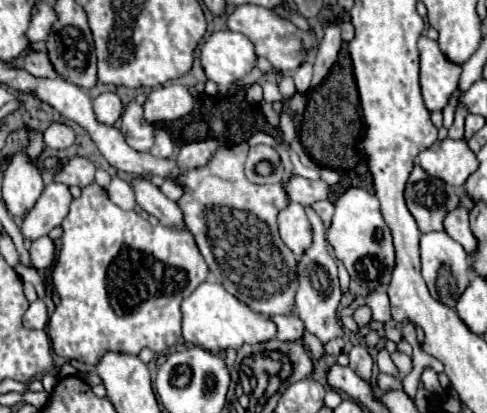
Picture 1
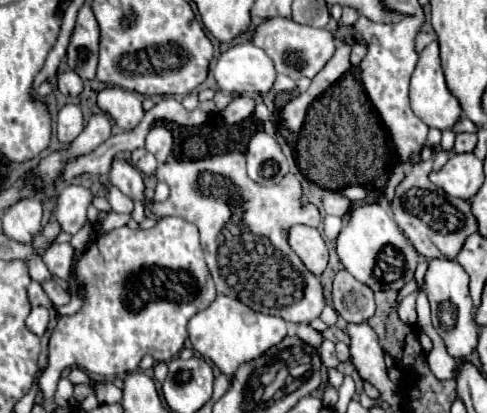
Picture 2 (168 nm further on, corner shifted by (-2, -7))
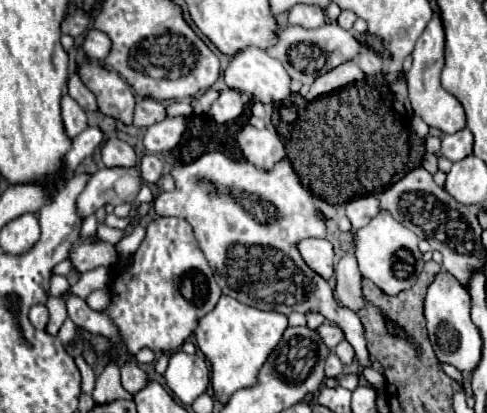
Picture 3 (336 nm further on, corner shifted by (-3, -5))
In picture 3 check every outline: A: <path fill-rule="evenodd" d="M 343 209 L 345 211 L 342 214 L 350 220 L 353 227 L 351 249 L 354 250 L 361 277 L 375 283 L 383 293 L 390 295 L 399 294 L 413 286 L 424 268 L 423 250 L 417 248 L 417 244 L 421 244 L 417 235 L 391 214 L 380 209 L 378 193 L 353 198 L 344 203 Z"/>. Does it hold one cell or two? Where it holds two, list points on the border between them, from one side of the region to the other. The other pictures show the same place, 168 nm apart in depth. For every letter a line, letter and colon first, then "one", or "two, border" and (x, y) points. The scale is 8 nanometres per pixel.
A: two, border (380, 209), (365, 225), (359, 226), (353, 232)

